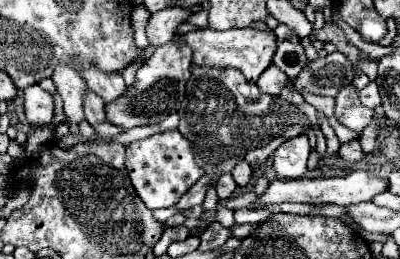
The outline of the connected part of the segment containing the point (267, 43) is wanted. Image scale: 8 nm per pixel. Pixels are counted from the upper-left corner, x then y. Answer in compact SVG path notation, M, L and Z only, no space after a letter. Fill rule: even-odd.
M231 28L231 30L195 30L183 36L177 36L173 42L187 44L193 50L193 66L209 68L237 68L243 72L247 82L257 82L257 78L271 64L277 50L275 36L271 32L253 30L253 28Z

